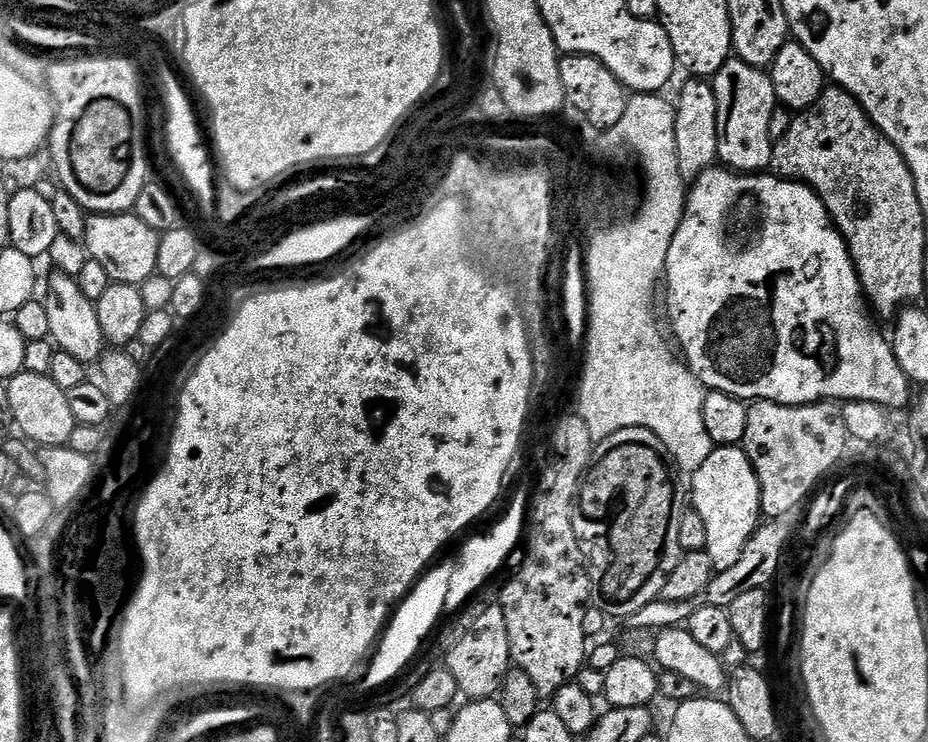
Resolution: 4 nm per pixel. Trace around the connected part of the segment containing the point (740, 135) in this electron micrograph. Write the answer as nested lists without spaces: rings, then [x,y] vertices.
[[[729,58],[718,71],[711,86],[718,98],[718,160],[733,172],[760,174],[771,169],[774,142],[770,138],[770,114],[778,106],[774,82],[763,68]]]

